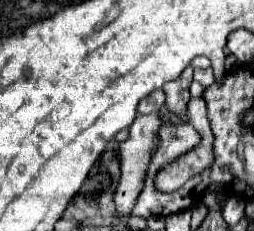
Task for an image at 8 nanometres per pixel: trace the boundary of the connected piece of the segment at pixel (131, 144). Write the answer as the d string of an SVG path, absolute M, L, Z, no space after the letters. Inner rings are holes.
M137 114L129 128L129 138L121 142L121 184L115 194L115 202L121 214L129 214L137 194L143 188L143 176L149 162L149 154L155 148L155 132L163 124L159 114Z

